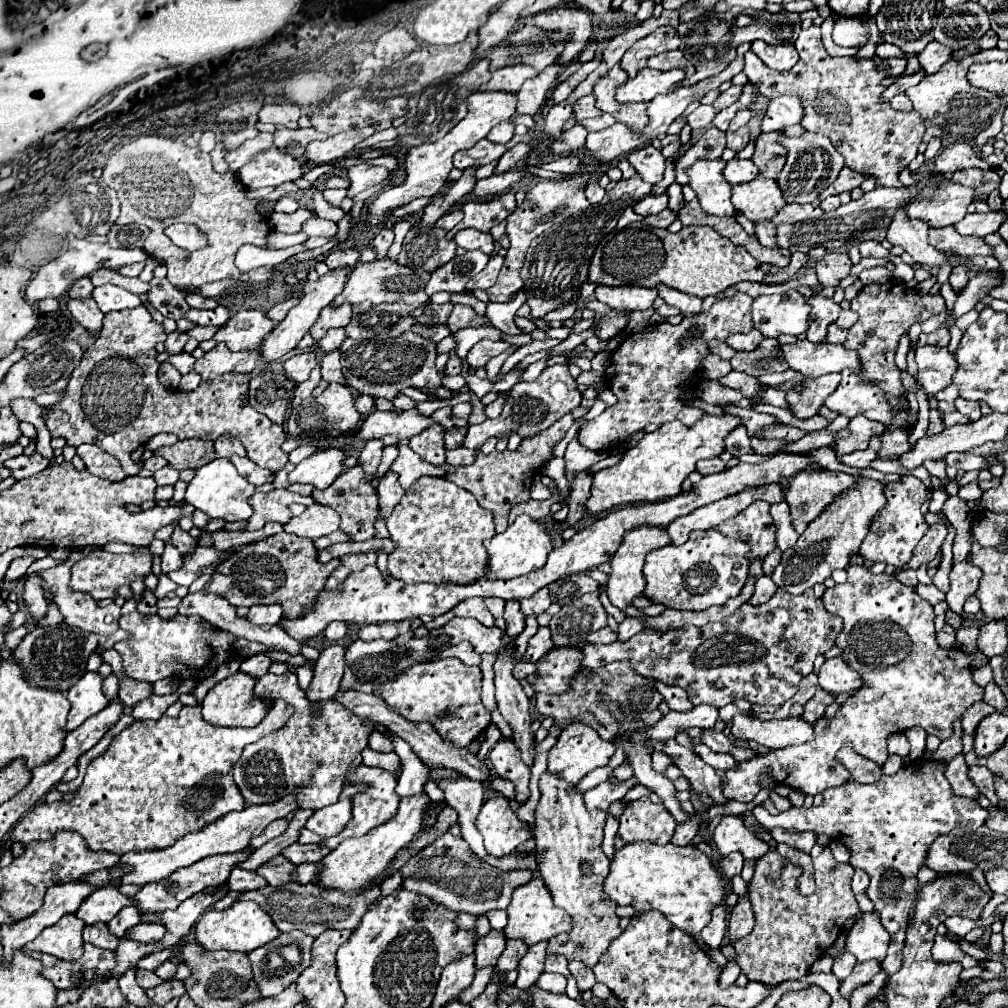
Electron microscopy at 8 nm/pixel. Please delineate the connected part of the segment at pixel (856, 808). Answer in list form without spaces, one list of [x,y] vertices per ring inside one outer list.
[[[939,761],[907,763],[895,775],[883,775],[871,785],[847,781],[841,787],[825,789],[823,797],[819,807],[791,807],[775,817],[763,805],[755,805],[753,815],[765,829],[783,827],[791,831],[825,833],[851,851],[849,863],[871,877],[865,893],[891,935],[887,957],[881,963],[891,975],[901,967],[905,931],[919,895],[917,871],[925,865],[931,843],[955,827],[981,827],[987,819],[987,811],[981,809],[975,799],[953,795],[945,779],[945,763]]]

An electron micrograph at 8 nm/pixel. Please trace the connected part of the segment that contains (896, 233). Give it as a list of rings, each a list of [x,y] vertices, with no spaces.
[[[905,209],[903,211],[897,211],[897,215],[893,217],[893,223],[889,225],[887,229],[887,241],[891,245],[899,245],[903,247],[917,263],[921,265],[927,265],[927,267],[937,267],[941,269],[943,265],[951,265],[951,267],[957,267],[957,265],[965,265],[967,271],[971,275],[979,275],[981,271],[985,269],[971,269],[971,263],[967,257],[963,255],[945,255],[943,251],[939,251],[937,247],[929,245],[927,241],[927,233],[929,233],[929,225],[923,223],[923,221],[915,221],[915,219],[909,219]]]

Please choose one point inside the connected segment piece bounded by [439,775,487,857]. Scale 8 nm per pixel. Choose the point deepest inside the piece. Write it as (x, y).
(465, 796)

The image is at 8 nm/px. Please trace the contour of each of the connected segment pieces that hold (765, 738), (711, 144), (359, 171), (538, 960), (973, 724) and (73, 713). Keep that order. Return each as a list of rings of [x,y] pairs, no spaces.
[[[745,715],[733,717],[731,727],[735,737],[757,741],[769,749],[783,749],[789,745],[801,745],[815,739],[813,723],[807,723],[799,717],[785,717],[785,719],[749,719]]]
[[[711,127],[703,133],[703,137],[693,143],[689,147],[689,151],[677,161],[675,165],[675,171],[677,171],[677,183],[679,185],[685,185],[687,183],[687,175],[685,175],[685,169],[689,165],[693,165],[695,161],[699,159],[717,159],[721,157],[725,149],[725,131],[719,131],[717,127]]]
[[[366,163],[353,166],[348,170],[351,187],[347,189],[347,195],[355,197],[361,191],[373,189],[379,183],[383,183],[387,179],[387,175],[389,175],[389,171],[385,167],[369,167]]]
[[[537,943],[537,945],[529,947],[525,957],[519,961],[519,965],[517,965],[519,977],[515,981],[515,985],[519,989],[531,987],[537,981],[537,977],[541,975],[543,961],[545,961],[545,947],[547,947],[547,943]]]
[[[981,701],[981,703],[975,703],[973,707],[969,707],[969,709],[965,711],[963,719],[961,719],[963,733],[967,733],[967,735],[973,735],[973,733],[975,733],[975,729],[977,729],[977,723],[979,723],[983,717],[987,717],[989,713],[993,713],[993,711],[995,711],[995,709],[993,709],[991,705],[987,705],[985,701]]]
[[[85,673],[79,683],[75,683],[69,689],[69,703],[71,703],[71,711],[69,711],[69,719],[67,719],[67,731],[77,729],[79,725],[83,725],[87,721],[87,717],[99,713],[101,709],[105,709],[107,697],[103,693],[103,677],[99,673]]]

